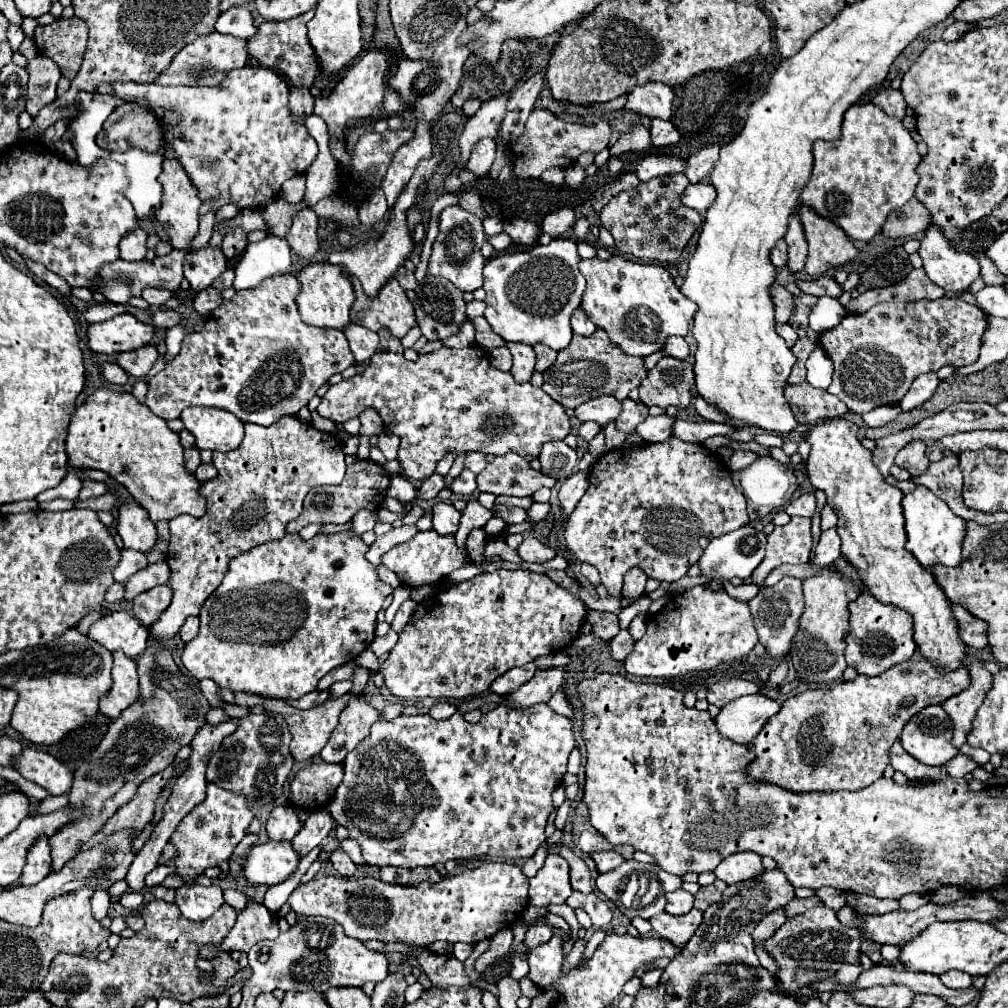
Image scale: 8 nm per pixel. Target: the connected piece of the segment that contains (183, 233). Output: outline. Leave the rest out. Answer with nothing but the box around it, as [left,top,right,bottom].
[155,158,201,250]

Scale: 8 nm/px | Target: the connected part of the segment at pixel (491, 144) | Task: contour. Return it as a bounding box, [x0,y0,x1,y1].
[467,138,497,176]

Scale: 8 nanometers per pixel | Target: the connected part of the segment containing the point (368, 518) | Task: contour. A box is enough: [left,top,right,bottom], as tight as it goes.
[353,510,379,536]

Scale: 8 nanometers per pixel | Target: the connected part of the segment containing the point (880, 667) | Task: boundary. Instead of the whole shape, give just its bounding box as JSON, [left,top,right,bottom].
[845,590,917,676]

